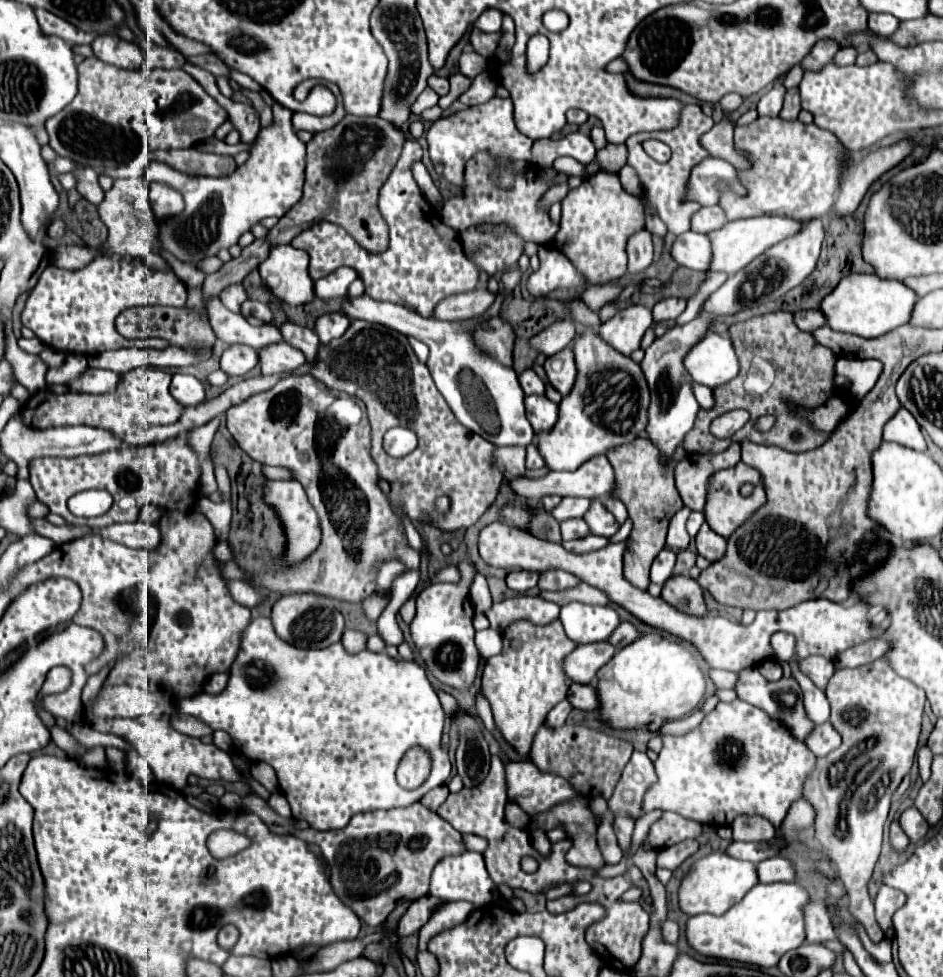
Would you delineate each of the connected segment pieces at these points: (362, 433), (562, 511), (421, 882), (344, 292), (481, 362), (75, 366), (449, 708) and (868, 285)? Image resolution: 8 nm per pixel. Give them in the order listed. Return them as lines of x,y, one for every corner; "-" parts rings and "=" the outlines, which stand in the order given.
312,374
288,376
280,380
274,388
254,394
248,400
226,410
226,428
238,446
256,462
266,466
284,466
294,472
296,480
306,488
310,504
314,504
318,518
322,520
322,544
318,550
300,562
296,568
284,574
264,574
256,578
258,584
276,590
280,594
288,592
316,592
326,594
336,600
346,602
362,602
366,596
374,592
374,564
378,560
386,560
386,556
402,556
402,562
408,568
420,566
420,556
406,542
402,522
392,512
392,506
386,494
378,488
378,472
376,464
370,458
370,424
366,412
362,408
362,418
358,424
344,426
332,414
330,406
338,400
338,396
318,382
=
562,498
562,502
552,510
552,516
558,522
564,522
568,518
582,518
590,508
590,500
586,498
=
258,796
244,798
244,806
254,810
254,814
258,814
275,834
292,834
310,844
316,844
332,870
330,884
336,896
372,928
380,926
398,904
412,902
428,894
434,862
438,862
442,856
448,856
450,852
464,850
462,836
456,830
436,828
436,824
430,824
428,808
424,808
420,802
408,808
356,814
346,828
328,832
311,827
305,830
295,829
292,819
274,814
274,810
270,810
268,804
=
342,266
338,270
334,270
330,276
324,276
320,280
316,280
314,284
314,292
318,298
322,300
332,300
332,298
346,298
348,296
348,286
358,278
354,268
=
522,254
518,260
518,266
517,272
506,270
502,274
504,290
498,292
498,298
490,306
490,310
472,320
440,322
440,320
432,320
432,318
422,318
420,314
416,314
408,308
402,308
398,304
370,300
366,294
344,302
344,314
348,318
378,322
378,324
392,328
404,336
414,336
416,340
426,342
430,348
428,370
436,382
436,388
440,390
440,394
448,402
450,410
454,412
454,416
466,428
470,428
472,432
478,432
486,440
492,440
492,444
496,444
496,446
514,446
514,444
528,446
530,440
534,440
534,430
524,414
524,392
520,388
516,372
510,366
504,366
502,362
498,362
488,350
480,348
474,338
474,332
480,326
480,322
484,322
486,318
494,318
500,312
506,296
514,292
516,284
530,266
529,257
=
66,354
66,360
62,366
58,368
50,368
46,374
46,382
48,384
72,384
76,378
80,378
84,372
88,370
88,362
84,356
80,354
=
438,690
437,694
445,713
450,717
453,717
458,709
455,698
442,690
=
850,274
840,280
840,284
822,300
822,312
826,314
828,326
838,332
858,334
862,338
884,336
898,326
910,324
912,310
918,296
904,282
886,280
876,274

